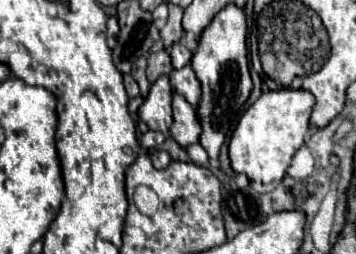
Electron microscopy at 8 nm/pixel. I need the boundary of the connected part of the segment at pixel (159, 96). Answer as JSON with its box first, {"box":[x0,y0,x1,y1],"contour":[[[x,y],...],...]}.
{"box":[139,76,173,136],"contour":[[[161,76],[149,90],[149,96],[139,108],[139,118],[147,122],[151,130],[159,130],[165,136],[173,124],[173,86],[169,76]]]}

